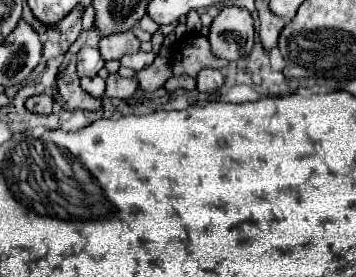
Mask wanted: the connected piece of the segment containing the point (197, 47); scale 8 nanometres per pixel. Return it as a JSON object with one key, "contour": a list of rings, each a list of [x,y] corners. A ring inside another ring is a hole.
{"contour":[[[196,34],[196,36],[188,36],[180,42],[174,44],[172,48],[172,54],[170,54],[170,60],[172,60],[172,72],[176,76],[180,74],[188,74],[188,76],[198,76],[198,72],[202,68],[226,68],[228,62],[216,58],[212,52],[210,52],[210,44],[208,44],[208,38],[202,36],[202,34]]]}

